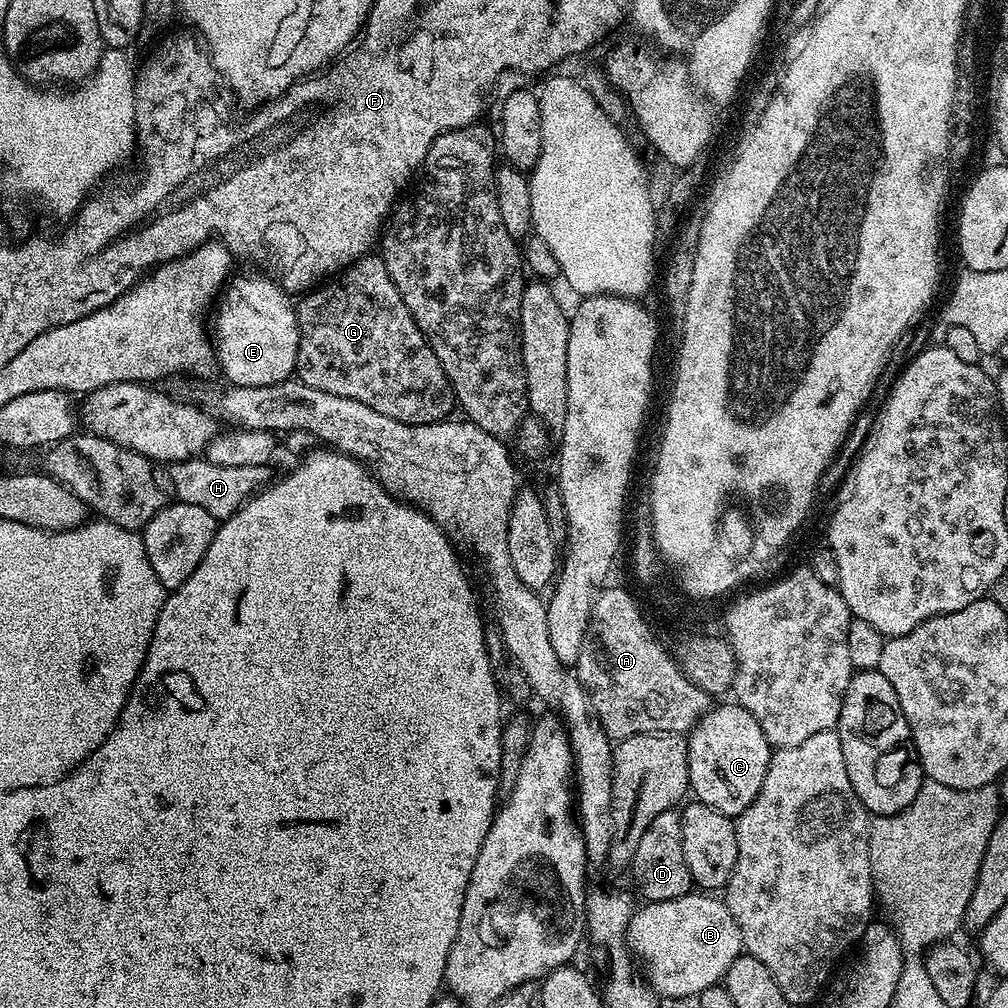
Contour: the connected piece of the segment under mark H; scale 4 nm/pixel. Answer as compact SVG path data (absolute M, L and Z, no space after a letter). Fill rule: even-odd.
M203 458L178 460L167 465L170 492L179 503L202 506L217 522L229 520L242 505L273 479L268 464L258 466L214 466ZM272 476L272 477L271 477ZM172 483L172 488L171 484ZM176 495L176 496L175 496Z

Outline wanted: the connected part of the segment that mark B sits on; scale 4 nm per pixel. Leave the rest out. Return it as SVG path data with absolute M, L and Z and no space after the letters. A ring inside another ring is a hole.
M689 890L685 896L654 900L633 911L626 943L657 997L694 998L702 990L721 983L726 970L730 970L730 962L741 956L738 926L723 899L712 896L715 895Z

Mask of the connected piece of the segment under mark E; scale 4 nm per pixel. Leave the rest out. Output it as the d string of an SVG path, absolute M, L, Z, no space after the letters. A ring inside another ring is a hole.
M233 275L218 300L214 347L219 371L224 371L224 380L240 386L270 386L289 379L296 371L296 355L300 341L300 327L296 321L296 304L293 297L285 292L271 276Z

